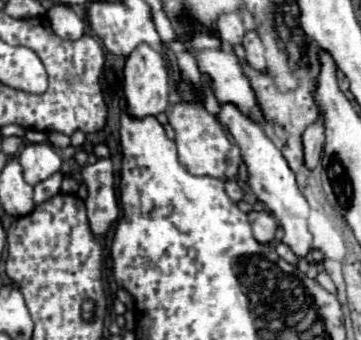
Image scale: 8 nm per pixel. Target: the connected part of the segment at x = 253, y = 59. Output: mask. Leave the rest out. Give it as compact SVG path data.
M254 30L246 32L242 46L246 50L246 64L258 72L266 72L268 68L266 68L266 58L264 58L264 46Z

